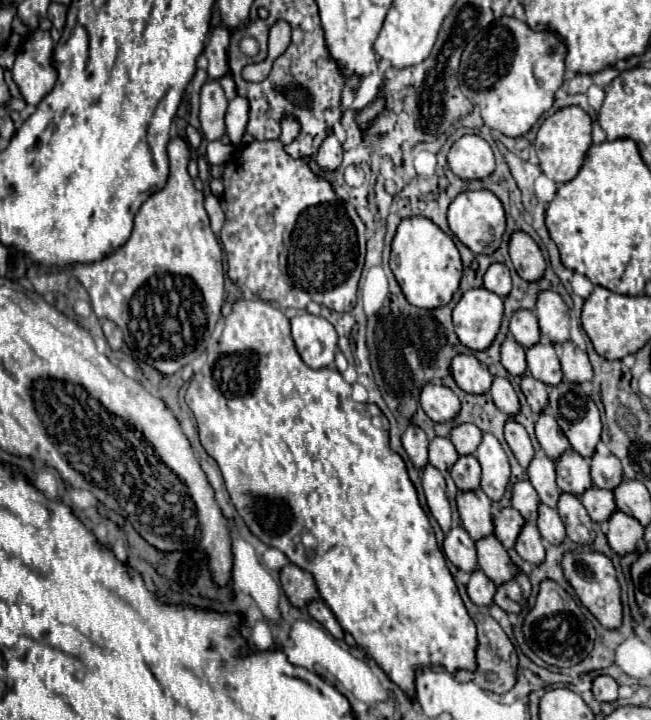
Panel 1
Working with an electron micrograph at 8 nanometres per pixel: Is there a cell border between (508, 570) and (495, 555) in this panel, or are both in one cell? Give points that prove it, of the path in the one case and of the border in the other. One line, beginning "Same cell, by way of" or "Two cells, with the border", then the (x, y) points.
Same cell, by way of (500, 563)

